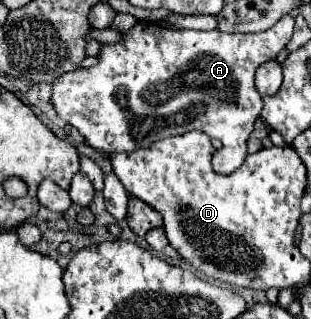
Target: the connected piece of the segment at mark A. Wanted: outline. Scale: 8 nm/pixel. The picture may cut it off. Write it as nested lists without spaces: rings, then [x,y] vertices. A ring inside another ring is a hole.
[[[283,16],[279,24],[259,34],[227,34],[219,30],[171,30],[159,22],[137,22],[133,28],[123,32],[123,40],[115,44],[103,44],[97,58],[99,62],[91,68],[65,72],[55,80],[51,102],[55,112],[77,128],[89,146],[109,152],[131,152],[141,146],[149,146],[157,140],[201,130],[213,140],[221,140],[223,146],[212,159],[213,169],[220,174],[231,174],[237,170],[247,156],[247,140],[253,132],[253,124],[263,110],[263,100],[255,88],[253,76],[263,62],[275,60],[277,54],[287,46],[293,36],[295,18]],[[149,98],[169,98],[157,106],[147,102]]]

